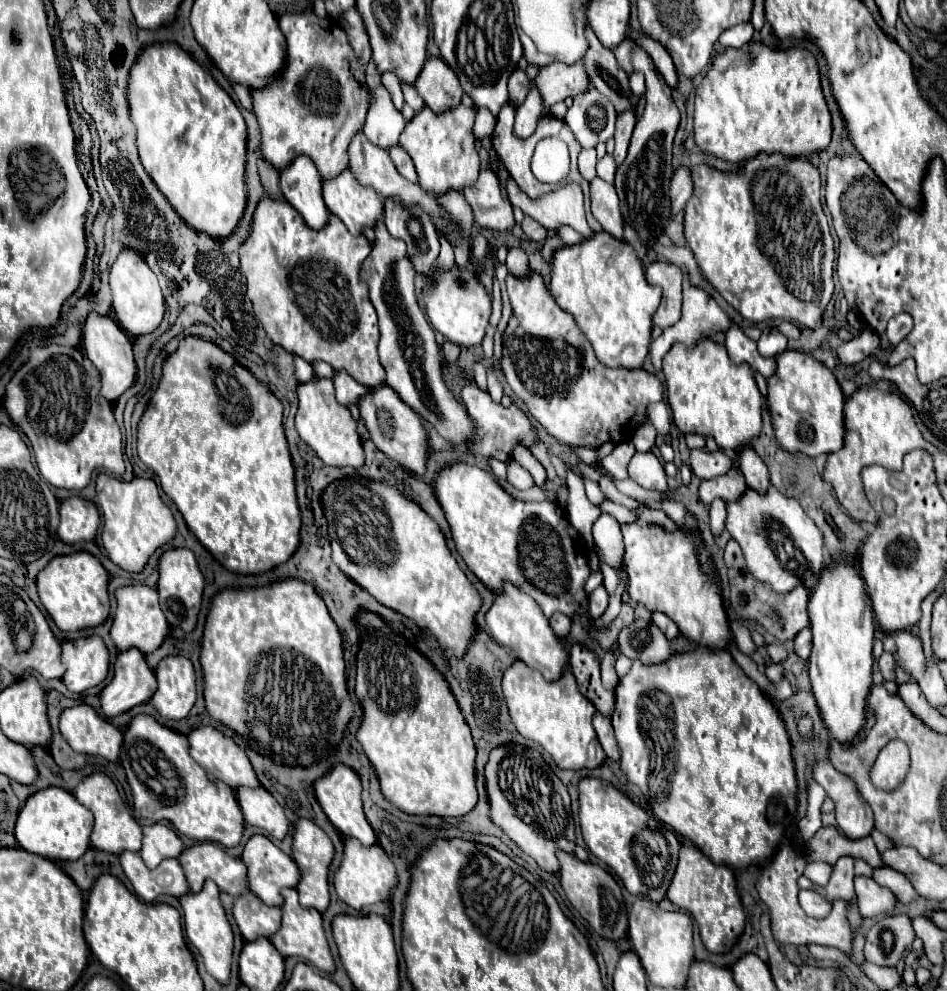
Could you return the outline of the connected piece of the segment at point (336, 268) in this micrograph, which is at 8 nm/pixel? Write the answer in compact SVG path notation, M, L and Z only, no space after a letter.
M267 197L267 199L261 199L259 205L257 205L257 211L255 211L255 217L253 217L253 233L249 235L249 239L245 241L245 245L241 245L239 257L241 257L241 271L243 271L245 279L247 279L247 295L249 295L251 303L253 303L253 309L255 309L255 313L257 313L257 319L261 321L261 325L263 325L265 331L267 331L267 337L269 337L275 345L281 345L285 351L289 351L289 353L293 353L293 355L299 355L299 357L303 357L303 359L309 361L309 363L313 363L313 361L327 361L335 371L345 369L345 371L347 371L353 379L357 379L359 383L367 385L367 387L379 387L379 385L385 383L385 371L383 371L383 367L381 367L381 363L379 363L379 357L377 357L377 341L379 341L377 313L375 313L373 303L371 303L371 299L369 299L369 289L367 289L367 285L359 279L361 265L363 265L365 257L371 253L371 249L373 249L371 241L369 241L365 235L353 237L353 235L345 229L343 221L341 221L337 215L331 215L329 223L327 223L321 231L315 231L315 229L311 229L311 227L303 221L303 217L301 217L287 201L277 201L277 199L269 199L269 197Z

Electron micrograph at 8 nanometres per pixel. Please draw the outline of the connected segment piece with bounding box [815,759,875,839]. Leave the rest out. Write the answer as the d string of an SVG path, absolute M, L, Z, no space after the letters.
M827 759L815 765L815 781L827 791L835 803L837 825L849 839L867 837L873 827L873 811L857 791L857 785L847 775L839 773Z

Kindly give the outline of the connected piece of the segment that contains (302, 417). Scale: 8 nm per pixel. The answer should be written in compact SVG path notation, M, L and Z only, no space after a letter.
M319 379L315 383L301 383L297 387L299 411L295 417L295 427L299 437L317 453L317 457L331 467L355 467L359 469L365 461L361 439L357 433L357 423L349 409L337 403L333 381Z

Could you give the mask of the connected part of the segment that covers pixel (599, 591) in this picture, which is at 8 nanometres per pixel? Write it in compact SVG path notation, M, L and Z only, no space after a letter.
M603 585L597 587L597 589L589 595L589 615L591 615L591 617L601 617L601 615L605 613L605 609L607 609L607 599L609 599L607 589L605 589Z

